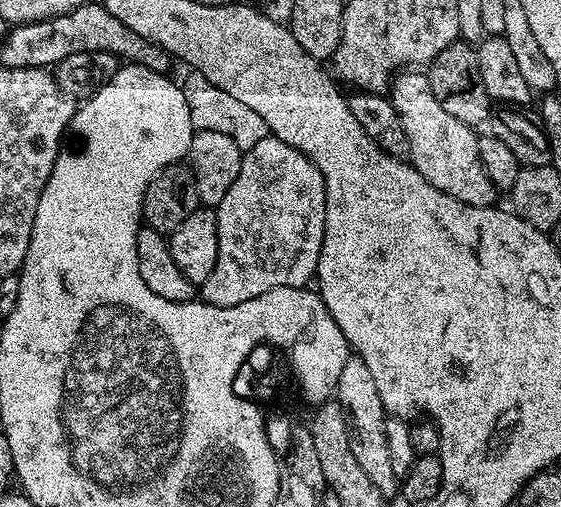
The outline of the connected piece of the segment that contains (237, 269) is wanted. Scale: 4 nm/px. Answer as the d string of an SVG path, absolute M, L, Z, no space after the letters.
M270 134L257 143L253 148L244 151L241 162L241 169L234 180L232 187L225 192L225 197L221 204L216 206L216 218L218 220L218 252L217 262L213 266L213 271L209 274L209 279L203 282L199 288L199 294L202 301L213 307L235 307L237 304L244 303L245 300L251 300L263 292L271 291L277 287L304 287L308 285L310 279L316 275L316 266L320 262L321 244L324 242L325 230L325 186L324 177L311 161L303 153L297 152L284 141L277 140Z

